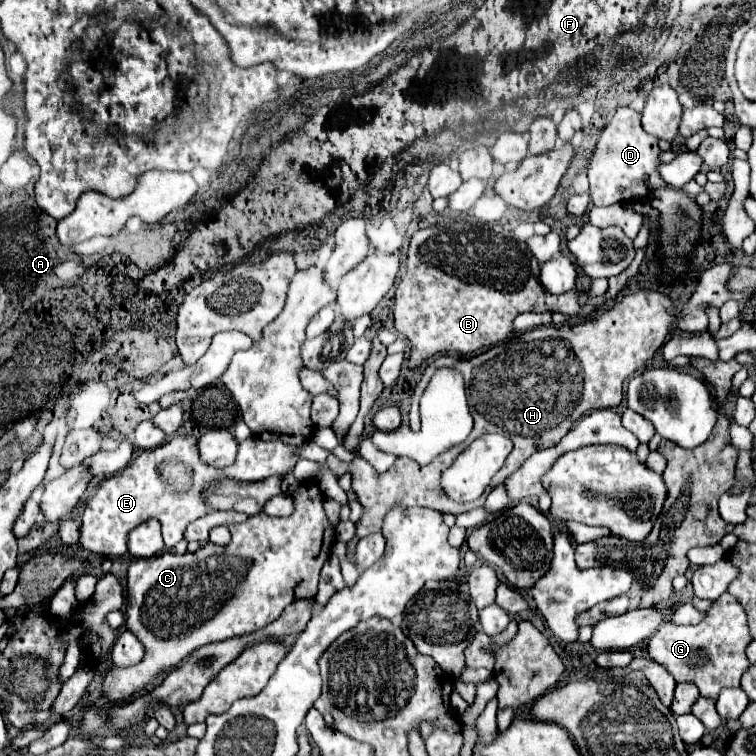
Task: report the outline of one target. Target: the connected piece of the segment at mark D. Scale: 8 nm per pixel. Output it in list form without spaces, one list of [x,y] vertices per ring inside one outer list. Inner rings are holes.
[[[618,108],[612,122],[602,132],[598,150],[590,162],[588,180],[592,202],[596,206],[610,206],[616,202],[642,200],[650,194],[650,190],[666,186],[662,178],[658,178],[658,154],[658,140],[644,132],[644,128],[640,126],[640,114],[630,108]],[[610,126],[616,126],[614,134],[610,134]]]

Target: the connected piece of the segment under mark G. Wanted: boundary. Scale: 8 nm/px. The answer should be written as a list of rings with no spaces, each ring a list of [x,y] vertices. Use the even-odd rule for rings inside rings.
[[[722,594],[708,610],[700,624],[696,626],[676,626],[666,622],[648,642],[648,654],[662,664],[676,682],[700,680],[700,696],[716,700],[722,688],[740,686],[740,678],[750,666],[746,658],[746,648],[752,642],[746,612],[742,604],[732,594]]]

